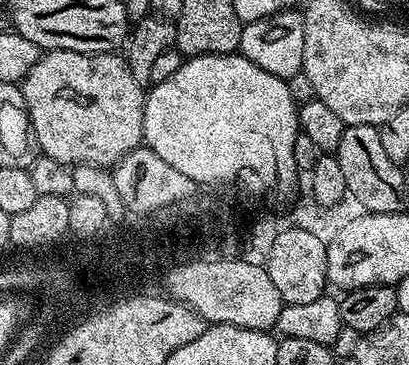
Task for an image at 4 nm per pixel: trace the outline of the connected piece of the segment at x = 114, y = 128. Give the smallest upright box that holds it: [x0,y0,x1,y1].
[21,49,145,169]

